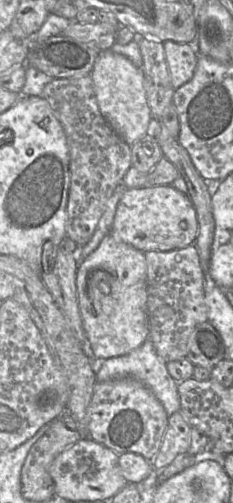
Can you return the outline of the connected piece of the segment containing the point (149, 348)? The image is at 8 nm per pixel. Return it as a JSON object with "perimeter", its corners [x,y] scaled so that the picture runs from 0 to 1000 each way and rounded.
{"perimeter":[[[627,672],[609,686],[545,704],[403,716],[403,740],[421,759],[536,751],[592,755],[652,777],[678,797],[700,805],[717,827],[773,815],[768,759],[730,748],[712,720],[670,704],[644,674]]]}

